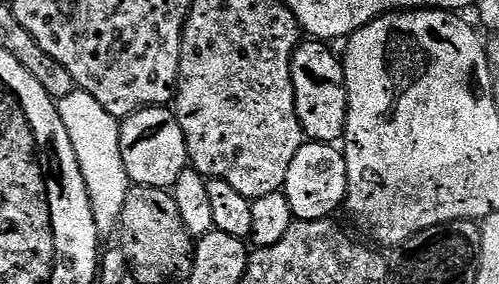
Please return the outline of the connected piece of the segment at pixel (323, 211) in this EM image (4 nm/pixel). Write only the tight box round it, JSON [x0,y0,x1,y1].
[282,140,348,221]

